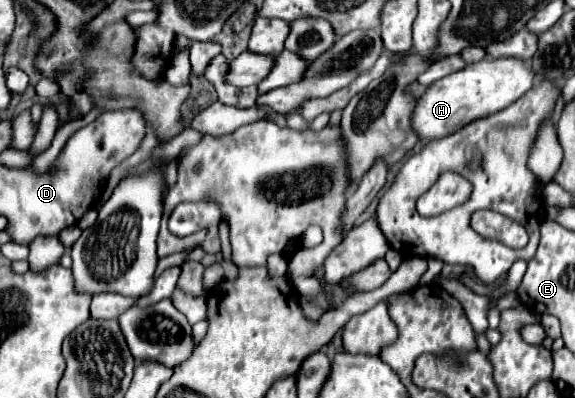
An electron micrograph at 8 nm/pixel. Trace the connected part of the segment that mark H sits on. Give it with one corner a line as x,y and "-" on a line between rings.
505,57
505,59
483,59
467,65
465,69
451,73
429,85
427,93
419,99
419,105
413,111
413,125
421,139
439,139
455,133
463,125
493,115
517,99
521,99
533,87
535,73
525,67
523,59

